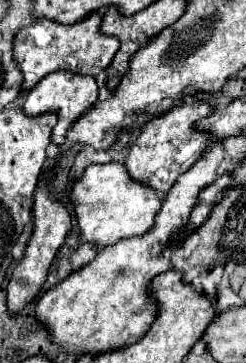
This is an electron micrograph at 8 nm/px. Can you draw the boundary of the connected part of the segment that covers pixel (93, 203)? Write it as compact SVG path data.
M113 161L107 165L89 165L77 185L73 183L71 199L77 203L75 215L79 221L81 241L93 241L103 247L117 243L125 237L147 233L151 225L155 225L155 215L163 205L163 199L153 187L131 179L129 171L125 171L123 161Z

